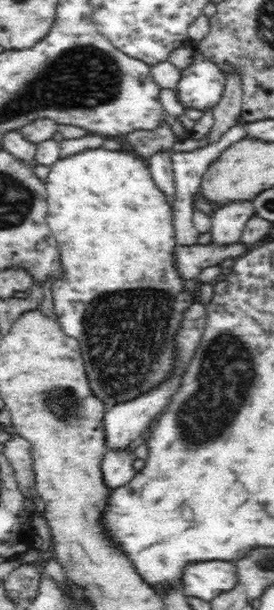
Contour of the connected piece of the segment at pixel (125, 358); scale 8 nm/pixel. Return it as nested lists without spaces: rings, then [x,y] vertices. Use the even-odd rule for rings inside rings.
[[[100,147],[94,151],[81,151],[65,158],[59,158],[50,166],[50,173],[46,179],[47,189],[47,224],[50,228],[52,239],[56,242],[61,261],[61,276],[51,286],[53,295],[54,312],[57,321],[66,331],[66,335],[78,339],[82,357],[86,361],[86,373],[90,379],[90,387],[94,389],[96,397],[102,397],[102,403],[108,408],[124,401],[132,401],[139,394],[154,389],[171,371],[171,363],[174,362],[175,343],[174,337],[178,333],[178,327],[182,325],[182,317],[188,307],[198,300],[197,291],[190,292],[184,286],[184,279],[180,276],[178,268],[174,266],[174,238],[173,211],[170,199],[162,193],[162,190],[154,183],[147,162],[138,155],[122,153],[122,151],[106,151]]]

